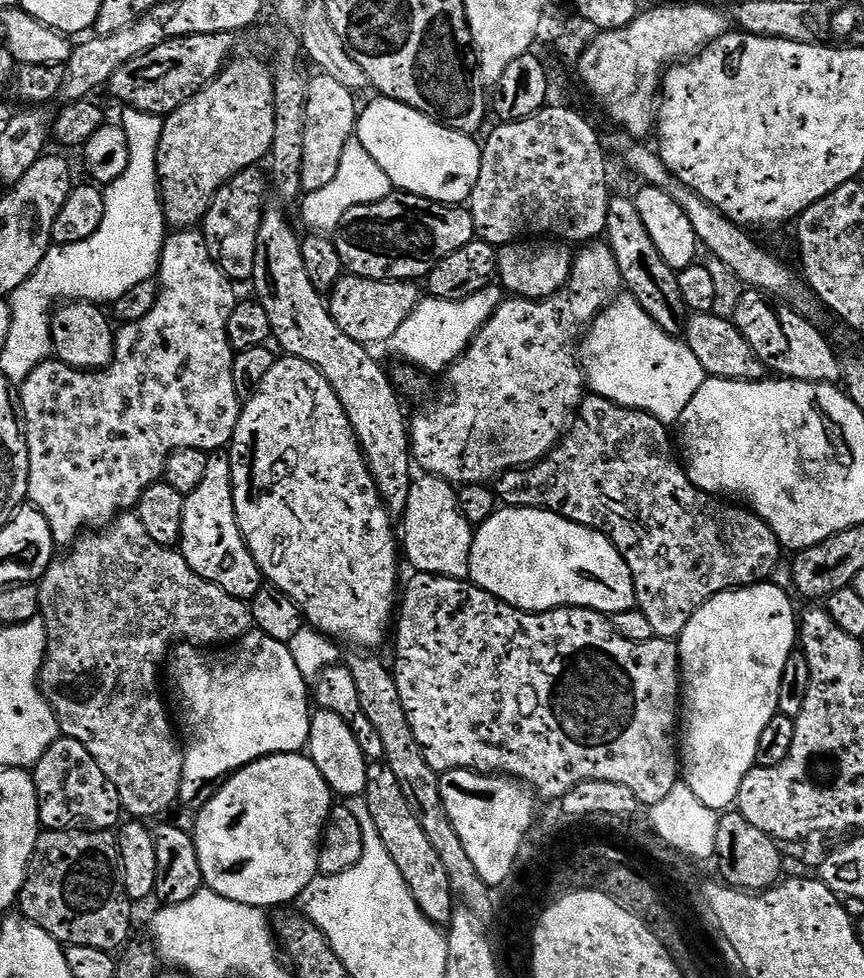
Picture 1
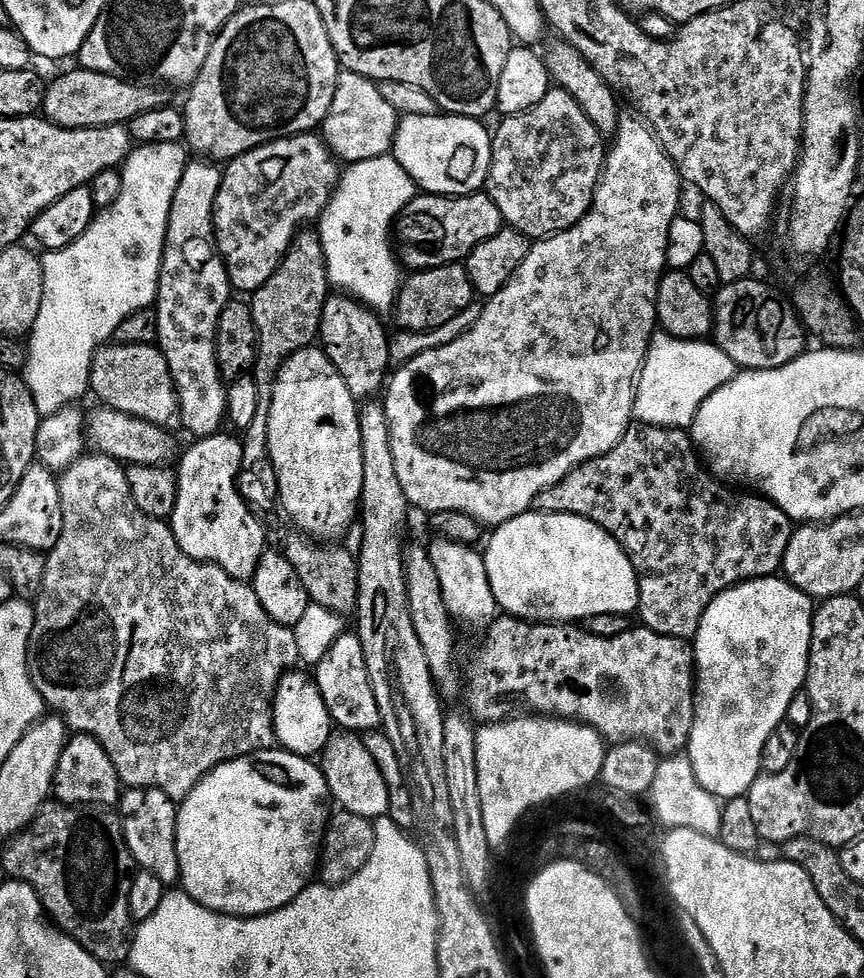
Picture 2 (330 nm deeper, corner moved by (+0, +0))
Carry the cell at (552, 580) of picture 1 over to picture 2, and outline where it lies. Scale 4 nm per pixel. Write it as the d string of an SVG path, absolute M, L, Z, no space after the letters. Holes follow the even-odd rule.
M529 510L523 512L521 516L515 516L513 520L506 521L505 524L499 525L493 532L496 533L493 534L492 541L488 544L488 552L483 553L484 565L486 566L486 574L490 578L490 586L494 590L496 603L507 615L529 622L582 622L594 614L622 614L628 616L639 609L640 577L636 574L631 556L625 552L624 547L605 528L598 527L594 521L581 516L571 516L565 512L550 514L549 512Z

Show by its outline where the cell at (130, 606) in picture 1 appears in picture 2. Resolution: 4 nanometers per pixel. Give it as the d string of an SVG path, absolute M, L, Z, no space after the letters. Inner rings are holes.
M120 463L118 472L123 474L112 474L110 478L106 478L106 472L98 472L104 474L104 478L98 478L100 490L88 490L84 496L78 496L78 492L70 494L74 496L70 498L70 512L62 506L62 534L47 553L46 575L40 594L34 600L36 617L28 643L28 669L45 705L62 714L73 733L93 736L104 747L106 754L110 754L110 762L114 762L114 770L118 770L121 785L128 788L161 788L171 800L182 802L197 782L219 764L249 756L251 752L277 747L272 706L276 703L276 688L284 673L293 671L300 660L298 642L295 631L289 625L274 622L274 618L262 610L262 602L258 602L258 594L251 583L234 579L216 564L190 558L178 546L176 535L165 521L142 514L130 494L125 465Z

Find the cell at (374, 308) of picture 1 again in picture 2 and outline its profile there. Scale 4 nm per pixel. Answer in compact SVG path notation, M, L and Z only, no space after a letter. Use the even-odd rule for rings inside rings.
M463 263L447 264L441 268L416 270L403 281L394 305L399 327L406 332L432 332L446 322L454 322L474 302L472 283Z

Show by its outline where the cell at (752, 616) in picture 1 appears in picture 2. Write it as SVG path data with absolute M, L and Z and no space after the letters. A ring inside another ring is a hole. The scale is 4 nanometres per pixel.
M765 576L763 580L745 580L728 588L722 594L718 594L710 602L710 606L702 614L700 625L694 637L694 695L696 698L696 713L692 723L692 733L688 739L686 755L694 766L694 774L698 774L698 782L710 790L717 800L727 802L747 796L752 784L762 774L760 763L762 762L762 746L766 746L766 738L774 734L779 724L785 723L790 702L808 683L808 659L810 658L810 646L812 645L812 617L814 615L813 597L807 596L802 590L798 590L787 579L776 576Z

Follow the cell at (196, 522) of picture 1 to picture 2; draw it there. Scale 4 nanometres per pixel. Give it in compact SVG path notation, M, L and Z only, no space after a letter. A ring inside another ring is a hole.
M217 434L197 439L193 448L188 448L185 452L183 449L178 460L178 465L180 464L180 468L178 467L178 502L170 517L170 527L176 535L178 546L190 558L216 564L234 579L248 582L255 577L258 562L266 550L264 528L256 521L249 501L241 496L238 487L238 477L241 475L244 462L244 445L237 437L235 440L232 436L224 435Z

